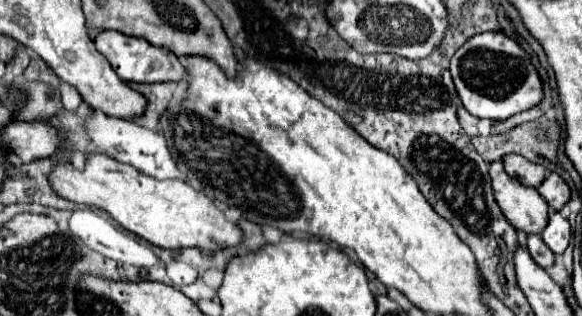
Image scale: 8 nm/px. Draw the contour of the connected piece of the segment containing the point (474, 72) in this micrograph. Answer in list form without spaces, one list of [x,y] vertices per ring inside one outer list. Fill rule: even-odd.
[[[500,31],[480,33],[466,41],[454,53],[450,71],[462,105],[470,115],[480,119],[508,119],[510,115],[538,105],[542,99],[542,83],[534,65],[530,63],[530,57],[514,39],[502,35]]]

